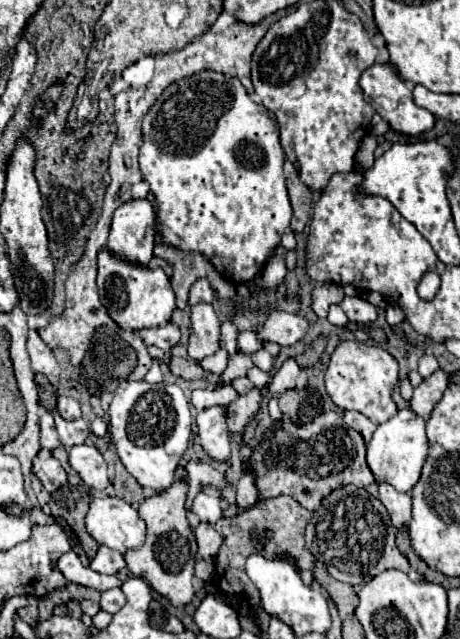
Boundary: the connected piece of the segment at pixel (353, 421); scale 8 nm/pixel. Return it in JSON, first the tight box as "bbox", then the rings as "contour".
{"bbox":[344,412,376,442],"contour":[[[344,412],[344,422],[346,422],[350,428],[358,430],[366,442],[370,442],[370,438],[372,438],[372,434],[374,434],[374,430],[376,430],[376,424],[370,422],[370,420],[368,420],[364,414],[360,414],[360,412]]]}

